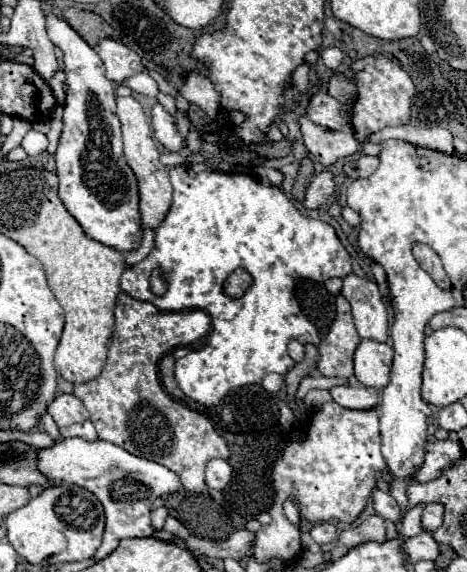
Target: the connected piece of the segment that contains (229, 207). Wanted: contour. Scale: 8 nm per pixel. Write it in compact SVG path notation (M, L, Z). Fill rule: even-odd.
M175 166L169 170L169 178L173 184L173 204L169 208L169 214L157 228L151 254L143 262L123 272L121 288L137 300L155 304L161 312L203 310L209 314L209 334L199 346L195 346L195 350L191 350L191 354L177 360L175 380L183 394L191 400L203 406L215 406L233 388L261 382L261 378L269 372L285 374L295 364L287 354L289 340L299 340L301 344L319 344L317 328L303 316L295 288L301 280L325 282L333 276L345 278L351 272L351 256L329 224L305 218L277 186L263 186L251 174L207 170L197 176L189 176L183 166ZM235 268L249 270L253 276L253 284L249 288L249 294L231 300L223 296L221 286L227 274L231 274ZM153 270L161 270L163 280L167 282L167 290L161 296L151 292L149 278Z

